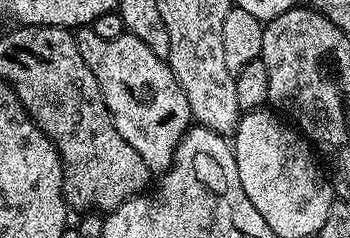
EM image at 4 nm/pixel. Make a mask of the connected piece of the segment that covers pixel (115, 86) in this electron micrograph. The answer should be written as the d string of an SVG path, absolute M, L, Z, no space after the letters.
M85 26L75 37L82 58L86 58L86 66L90 66L102 90L114 126L118 126L118 134L138 150L142 162L146 162L153 173L167 172L176 159L180 139L193 123L190 102L167 59L154 54L146 42L127 34L118 38L98 38L92 27Z

